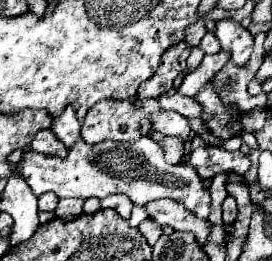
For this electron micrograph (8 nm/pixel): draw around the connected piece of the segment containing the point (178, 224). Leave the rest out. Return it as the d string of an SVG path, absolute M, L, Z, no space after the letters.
M156 200L148 202L144 206L148 218L158 222L160 226L172 226L174 230L192 232L198 240L198 244L206 244L206 238L210 234L210 224L206 220L196 218L192 212L188 212L180 202L172 200Z

